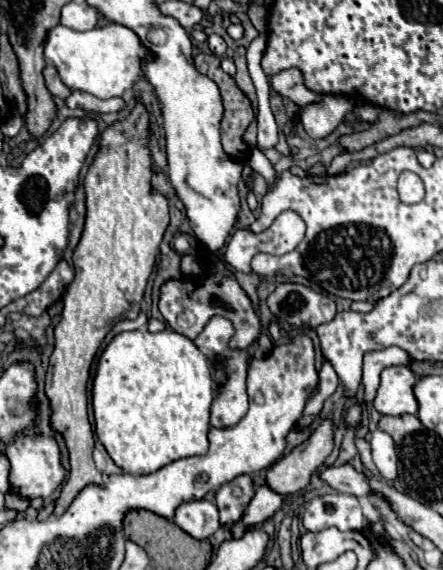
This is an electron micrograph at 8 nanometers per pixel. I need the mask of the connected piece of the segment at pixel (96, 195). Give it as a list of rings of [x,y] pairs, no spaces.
[[[138,101],[122,123],[114,123],[102,133],[100,151],[88,169],[84,181],[86,225],[74,251],[76,277],[64,295],[62,319],[54,327],[56,345],[50,355],[44,389],[52,407],[50,427],[64,437],[70,455],[70,475],[56,501],[54,515],[62,515],[84,487],[102,485],[102,473],[92,461],[94,437],[86,413],[86,383],[92,359],[110,331],[108,327],[118,319],[134,319],[140,313],[144,289],[170,223],[168,201],[164,195],[152,193],[150,177],[148,113]]]

